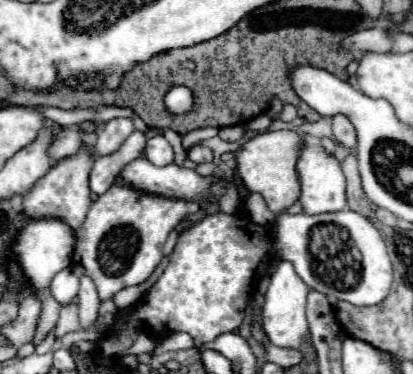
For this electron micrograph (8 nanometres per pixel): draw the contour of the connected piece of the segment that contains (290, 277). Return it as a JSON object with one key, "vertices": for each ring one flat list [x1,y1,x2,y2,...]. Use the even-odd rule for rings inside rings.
{"vertices":[[278,261,276,271,270,277,270,287,264,295,264,307,262,307,262,321,264,321,264,331,268,333,270,341,278,347,290,347,290,349,298,349,310,329,306,323,306,297,308,297,308,285,298,277,298,273,294,271,292,263,286,261]]}

